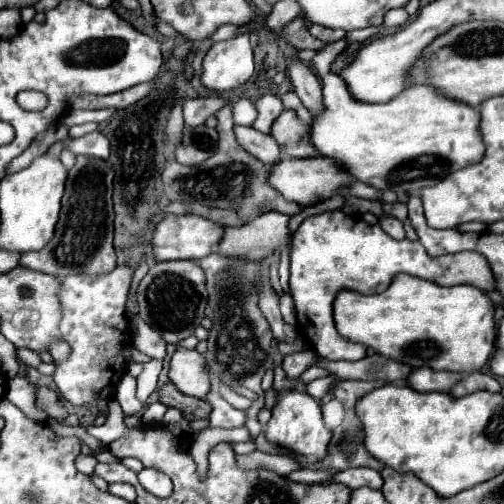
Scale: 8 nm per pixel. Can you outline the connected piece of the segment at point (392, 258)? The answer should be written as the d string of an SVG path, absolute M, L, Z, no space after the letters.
M326 211L302 221L292 239L290 249L290 291L296 305L298 329L308 345L320 359L362 359L366 357L366 345L346 341L334 325L332 303L344 289L358 291L362 295L382 293L396 273L408 273L420 279L430 279L438 285L470 283L484 291L494 291L496 281L486 265L486 259L478 253L456 253L442 257L428 257L420 241L396 241L380 225L368 225L364 219L354 219L344 211Z

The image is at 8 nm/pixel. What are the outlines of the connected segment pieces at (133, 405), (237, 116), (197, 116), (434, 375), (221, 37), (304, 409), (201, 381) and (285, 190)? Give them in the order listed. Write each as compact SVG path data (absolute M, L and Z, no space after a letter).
M125 373L117 385L115 399L123 408L124 415L129 417L141 410L142 404L136 395L137 380Z
M239 99L232 105L232 113L236 125L252 126L256 117L256 108L251 100Z
M216 95L198 97L198 99L186 99L182 103L182 107L184 107L184 123L188 127L202 125L210 115L214 115L224 105L228 105L228 101L222 99L222 97L216 97Z
M420 367L414 369L406 383L414 391L448 391L454 381L458 381L462 375L460 373L450 373L450 371L434 371L430 367Z
M231 24L220 26L216 32L210 37L210 42L230 40L236 35L237 27Z
M296 389L282 391L276 395L276 405L272 407L272 417L264 427L264 435L270 443L282 445L304 457L316 455L318 459L326 455L326 445L332 437L332 433L326 429L324 421L322 421L320 403L306 391L296 391Z
M178 347L170 361L170 381L184 395L204 397L210 389L210 375L204 357L196 349Z
M322 157L278 161L276 165L270 167L270 175L268 175L268 185L274 187L286 201L298 203L300 207L308 207L318 201L330 199L348 181L350 181L350 177L342 177L342 173L338 173L338 169L334 169L334 165L330 165L330 161L322 161Z

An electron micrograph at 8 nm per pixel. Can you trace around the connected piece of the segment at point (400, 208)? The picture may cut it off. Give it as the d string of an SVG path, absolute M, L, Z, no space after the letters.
M384 203L382 207L384 207L384 211L386 211L388 215L392 215L392 217L396 217L396 219L400 219L400 221L406 221L406 215L408 215L406 203Z

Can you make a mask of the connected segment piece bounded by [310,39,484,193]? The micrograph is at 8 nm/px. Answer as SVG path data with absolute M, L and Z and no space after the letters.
M346 41L328 43L312 59L322 77L324 109L312 115L310 143L322 157L338 163L350 177L376 187L378 191L408 191L418 193L422 187L434 185L474 161L482 159L484 145L478 133L478 109L442 101L434 89L416 85L404 89L398 97L386 103L362 105L346 93L344 81L330 71L330 63L346 49Z

